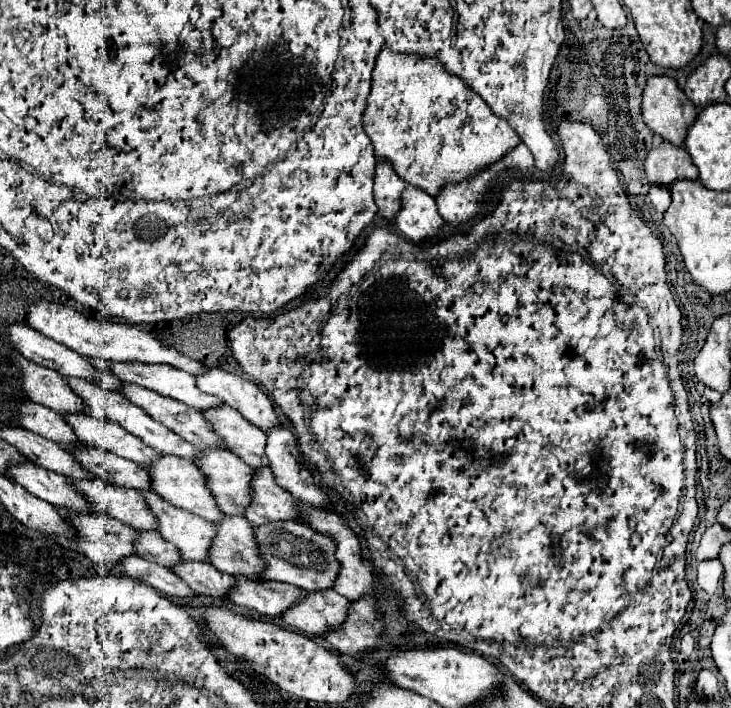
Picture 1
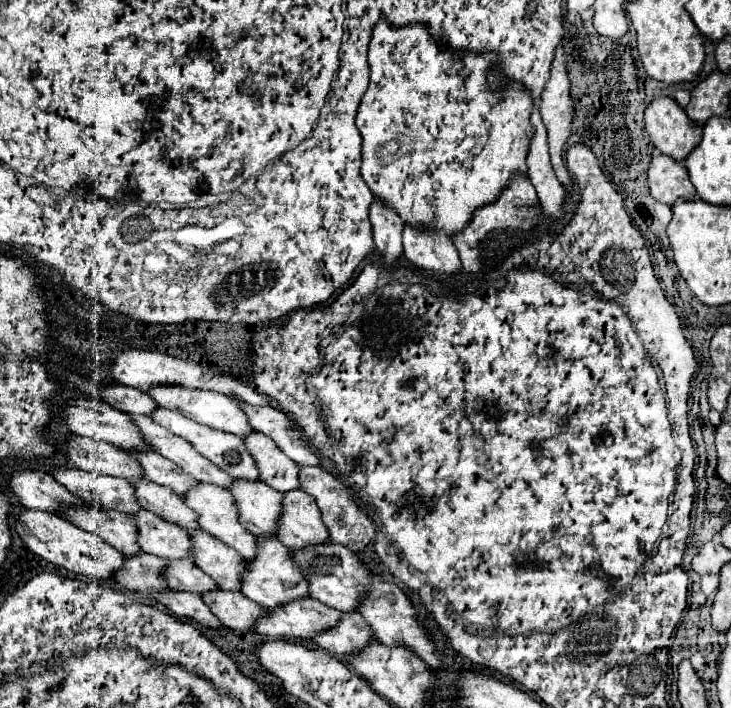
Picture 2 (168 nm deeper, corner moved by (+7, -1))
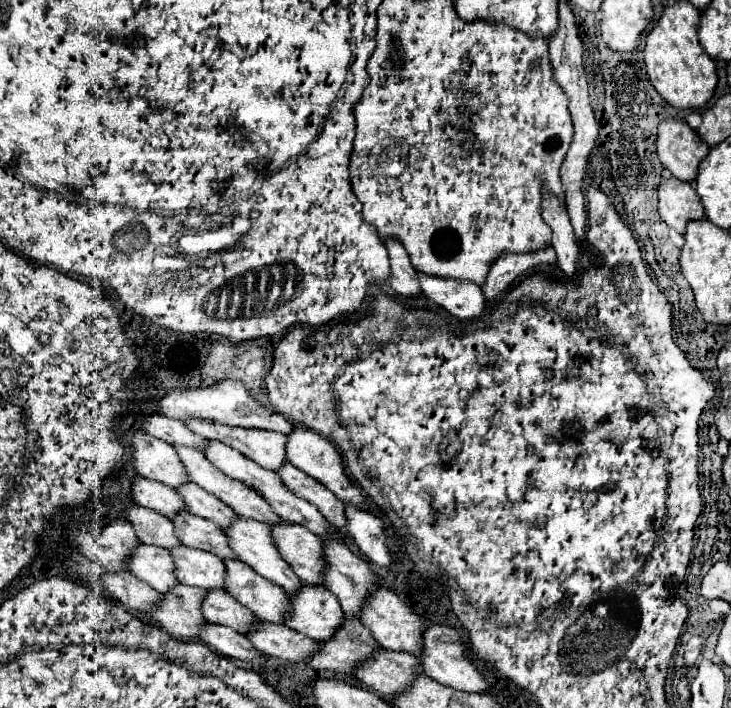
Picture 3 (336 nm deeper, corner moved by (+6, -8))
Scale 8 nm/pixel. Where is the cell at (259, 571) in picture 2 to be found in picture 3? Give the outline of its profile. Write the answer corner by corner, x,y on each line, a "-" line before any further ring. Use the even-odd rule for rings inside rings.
303,583
299,597
291,597
291,603
293,611
285,623
319,643
329,641
345,621
337,597
325,587

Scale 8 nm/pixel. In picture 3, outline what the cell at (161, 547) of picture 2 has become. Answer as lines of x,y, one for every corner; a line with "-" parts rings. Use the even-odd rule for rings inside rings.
181,545
179,549
171,549
175,557
175,565
179,573
179,581
183,585
201,587
201,589
225,589
225,563
207,551
191,549

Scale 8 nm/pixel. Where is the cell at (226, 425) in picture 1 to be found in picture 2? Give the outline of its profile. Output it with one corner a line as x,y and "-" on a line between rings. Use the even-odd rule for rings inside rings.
252,432
242,438
244,446
248,448
250,456
254,458
254,464
260,472
260,480
268,486
274,486
274,490
292,490
298,486
298,466
294,460
290,460
272,438
266,438
264,434

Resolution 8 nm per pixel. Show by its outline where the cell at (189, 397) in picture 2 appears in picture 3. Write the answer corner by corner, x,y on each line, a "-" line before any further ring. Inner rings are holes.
185,421
185,425
207,439
221,441
237,449
263,469
279,471
287,461
287,437
281,433
263,429
231,429
227,425
211,425
211,421

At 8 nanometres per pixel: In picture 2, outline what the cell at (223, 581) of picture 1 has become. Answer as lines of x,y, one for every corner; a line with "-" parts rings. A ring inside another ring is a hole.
216,588
216,590
204,592
202,600
224,626
238,632
252,630
254,620
266,614
266,608
258,606
254,600
246,598
242,592

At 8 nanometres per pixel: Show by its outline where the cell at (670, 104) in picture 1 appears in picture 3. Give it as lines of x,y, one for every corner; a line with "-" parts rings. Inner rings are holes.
667,119
659,125
657,155
667,171
681,181
695,181
699,163
707,157
709,145
681,119

